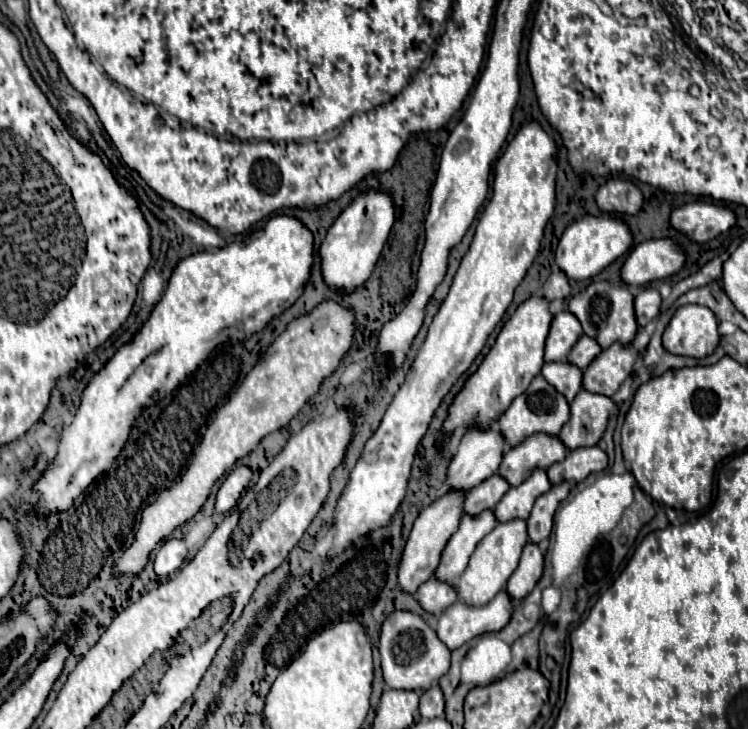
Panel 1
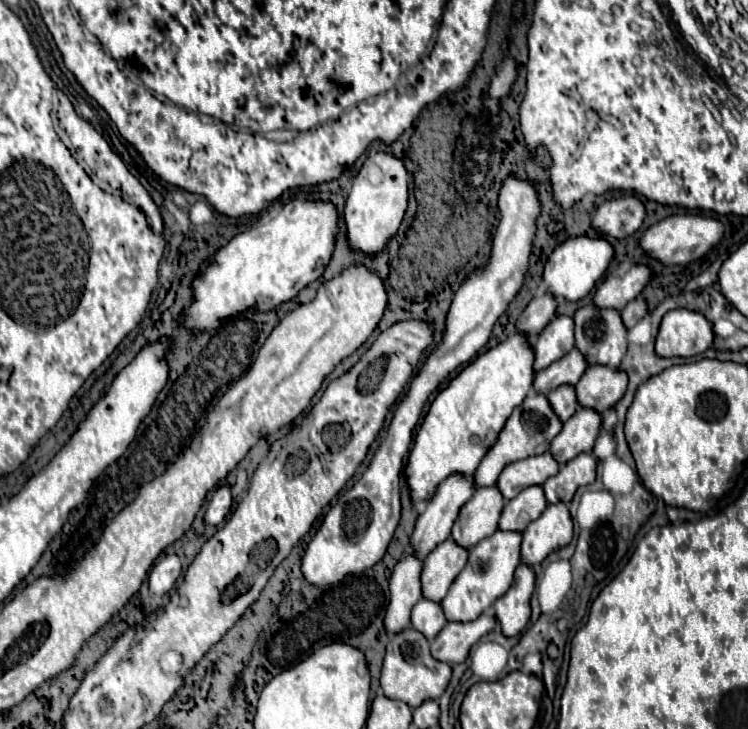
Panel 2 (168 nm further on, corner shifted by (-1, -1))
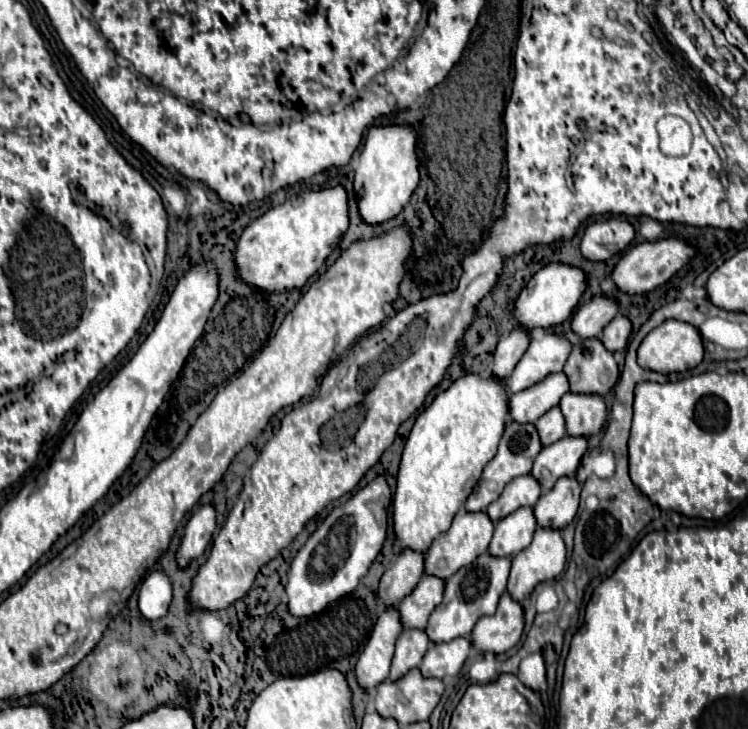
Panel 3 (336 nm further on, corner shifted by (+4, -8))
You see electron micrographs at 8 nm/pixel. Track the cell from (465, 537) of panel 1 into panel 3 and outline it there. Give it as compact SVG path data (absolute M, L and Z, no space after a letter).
M424 574L418 586L398 604L404 628L426 628L432 610L442 602L446 582L442 578L430 578Z

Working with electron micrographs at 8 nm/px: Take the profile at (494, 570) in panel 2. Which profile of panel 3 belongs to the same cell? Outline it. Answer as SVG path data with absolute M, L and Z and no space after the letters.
M480 554L470 566L464 566L454 574L454 578L446 580L444 600L430 614L426 632L432 642L448 642L458 636L468 636L476 624L476 620L484 614L494 614L502 592L506 590L510 572L510 558L498 558L492 554Z

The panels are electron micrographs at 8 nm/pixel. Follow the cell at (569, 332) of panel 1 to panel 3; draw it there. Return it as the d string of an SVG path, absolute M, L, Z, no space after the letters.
M542 328L534 330L528 350L516 364L514 372L510 374L508 390L520 392L544 380L552 372L562 372L570 350L572 350L572 344L566 336L546 332Z

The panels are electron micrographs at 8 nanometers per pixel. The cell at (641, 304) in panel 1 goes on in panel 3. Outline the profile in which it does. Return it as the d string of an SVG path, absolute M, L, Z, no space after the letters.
M618 314L618 316L604 328L604 332L602 332L602 342L604 342L604 346L606 346L608 350L618 352L618 350L626 348L630 332L632 332L632 322L630 322L626 316Z

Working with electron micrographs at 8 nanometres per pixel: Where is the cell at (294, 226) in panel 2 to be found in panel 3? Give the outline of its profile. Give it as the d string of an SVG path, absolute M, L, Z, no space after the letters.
M342 186L320 192L304 192L270 208L244 228L236 242L234 266L242 282L258 286L262 294L284 294L302 288L338 246L348 228L348 198Z

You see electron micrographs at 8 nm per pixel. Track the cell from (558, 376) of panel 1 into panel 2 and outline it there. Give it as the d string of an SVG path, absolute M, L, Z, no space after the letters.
M559 387L559 391L551 391L547 399L551 403L551 409L563 423L577 411L577 399L573 387Z

